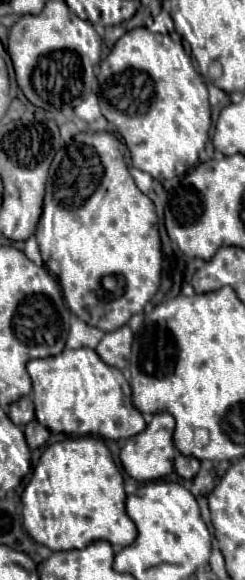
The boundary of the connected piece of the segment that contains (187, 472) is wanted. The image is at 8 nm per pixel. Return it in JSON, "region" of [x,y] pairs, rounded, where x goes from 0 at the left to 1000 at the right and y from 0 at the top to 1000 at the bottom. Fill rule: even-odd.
{"region":[[[722,781],[722,788],[714,788],[714,812],[722,812],[747,826],[788,826],[788,822],[812,816],[812,805],[820,805],[812,791]]]}

